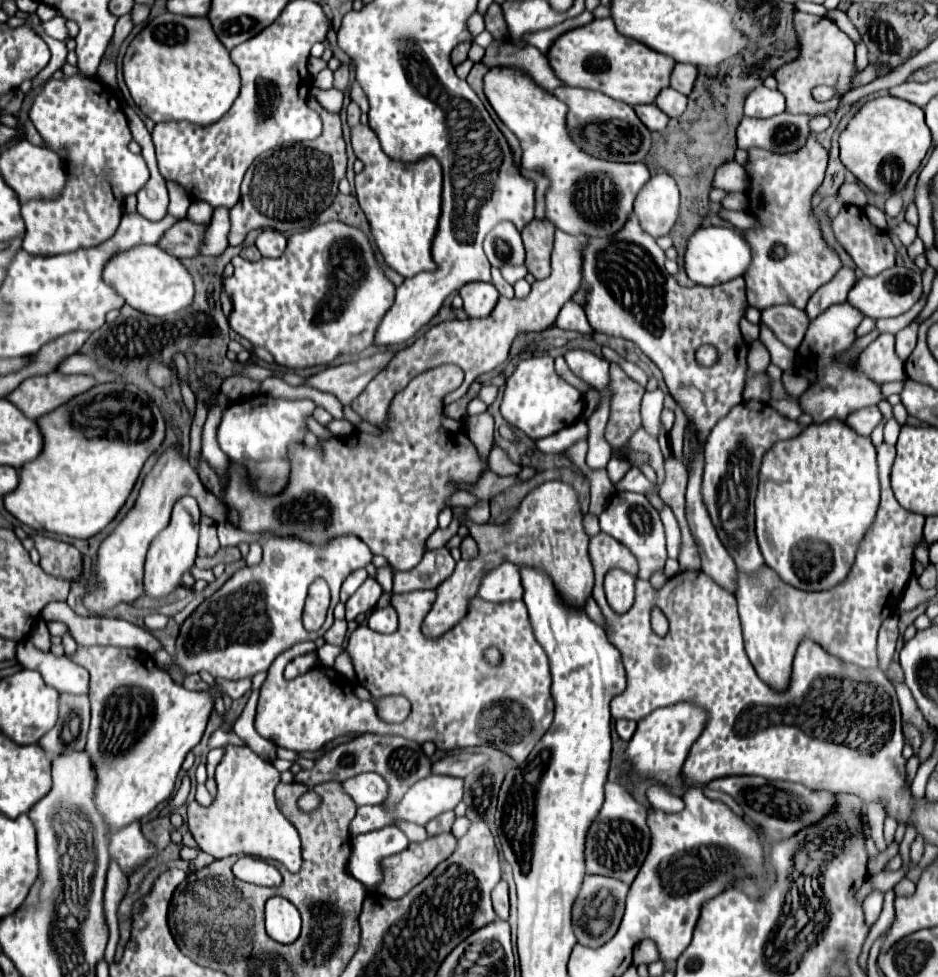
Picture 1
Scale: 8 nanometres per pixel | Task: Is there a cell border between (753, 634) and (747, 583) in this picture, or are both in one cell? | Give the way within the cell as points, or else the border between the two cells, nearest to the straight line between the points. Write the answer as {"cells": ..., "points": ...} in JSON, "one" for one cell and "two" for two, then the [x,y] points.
{"cells":"one","points":[[747,595]]}

